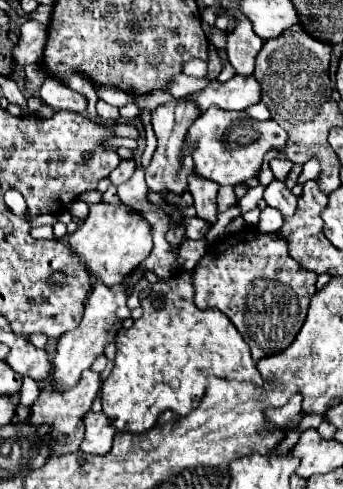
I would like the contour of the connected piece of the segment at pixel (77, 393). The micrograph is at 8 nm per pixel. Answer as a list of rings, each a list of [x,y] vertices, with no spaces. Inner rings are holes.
[[[85,370],[79,378],[79,382],[65,390],[65,392],[55,391],[52,383],[48,383],[41,389],[39,398],[31,406],[31,414],[29,422],[35,425],[48,424],[53,428],[51,434],[51,448],[53,448],[53,456],[61,456],[61,454],[69,454],[69,452],[77,452],[85,426],[83,426],[83,416],[85,412],[91,410],[93,400],[97,398],[97,392],[101,388],[101,376],[93,370]]]

